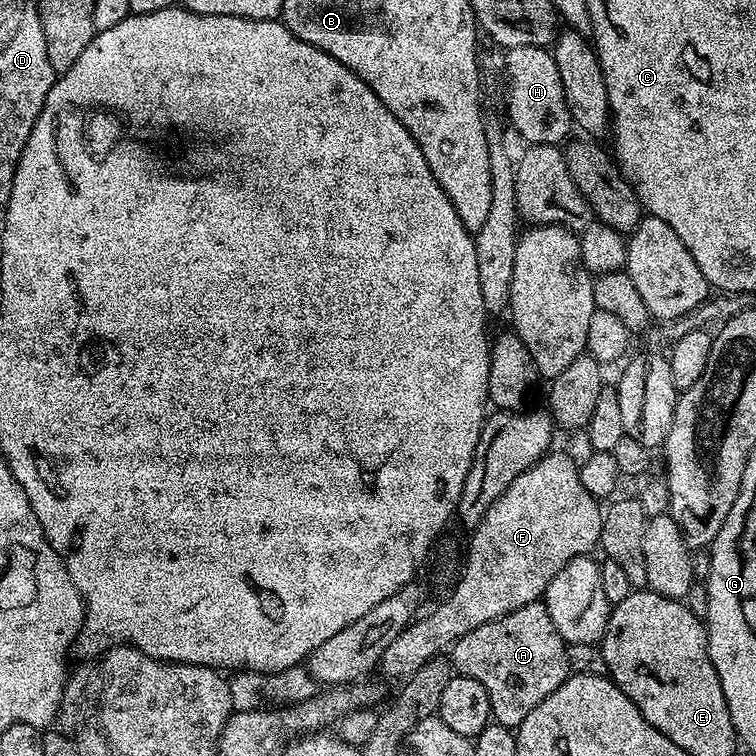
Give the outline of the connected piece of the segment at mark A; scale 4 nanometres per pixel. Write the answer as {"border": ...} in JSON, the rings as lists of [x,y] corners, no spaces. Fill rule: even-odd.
{"border":[[[543,602],[526,604],[504,617],[478,626],[451,646],[450,659],[453,669],[459,675],[482,682],[486,698],[490,698],[492,720],[513,730],[519,728],[526,714],[530,714],[530,710],[534,710],[538,702],[554,694],[554,690],[558,690],[558,686],[562,686],[562,682],[570,675],[564,639],[558,634],[558,630],[554,630],[554,622],[550,622],[550,614]]]}

